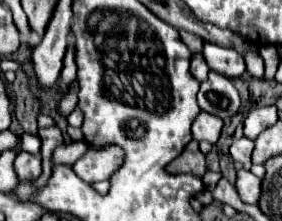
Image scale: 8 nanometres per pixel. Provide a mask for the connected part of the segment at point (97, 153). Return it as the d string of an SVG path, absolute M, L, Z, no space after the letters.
M117 144L101 148L87 146L87 152L73 164L73 170L81 180L95 184L99 180L109 180L111 174L123 166L123 160L125 152Z

